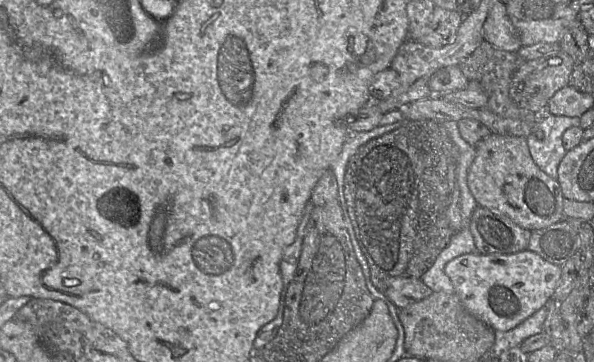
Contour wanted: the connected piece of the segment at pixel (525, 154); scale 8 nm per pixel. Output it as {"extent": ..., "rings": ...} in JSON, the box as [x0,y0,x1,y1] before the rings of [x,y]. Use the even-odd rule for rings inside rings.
{"extent":[467,133,564,231],"rings":[[[491,133],[475,146],[475,157],[469,167],[467,182],[479,206],[508,216],[530,231],[542,229],[564,218],[564,196],[560,184],[534,162],[527,137]]]}

